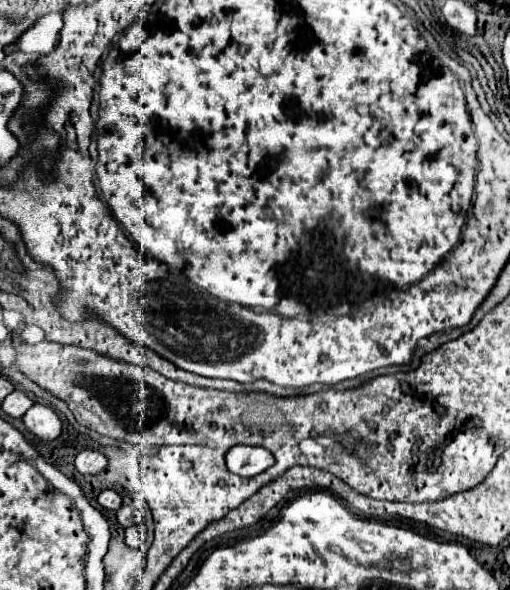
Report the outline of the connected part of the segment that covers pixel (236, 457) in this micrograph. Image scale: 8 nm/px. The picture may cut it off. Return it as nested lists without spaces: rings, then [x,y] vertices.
[[[234,445],[226,453],[226,465],[232,473],[240,477],[254,477],[258,473],[264,473],[268,467],[276,463],[274,455],[268,453],[264,447],[252,447],[252,445]]]

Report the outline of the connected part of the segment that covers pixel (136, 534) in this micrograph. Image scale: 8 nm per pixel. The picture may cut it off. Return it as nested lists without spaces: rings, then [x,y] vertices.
[[[134,525],[134,527],[126,529],[126,545],[140,549],[144,545],[144,541],[146,541],[146,527],[144,525]]]

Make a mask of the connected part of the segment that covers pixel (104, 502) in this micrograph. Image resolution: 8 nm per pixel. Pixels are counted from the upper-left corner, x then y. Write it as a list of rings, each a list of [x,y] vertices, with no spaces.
[[[106,489],[106,491],[102,491],[102,493],[98,495],[98,503],[100,503],[104,509],[108,509],[108,511],[118,511],[120,505],[122,505],[122,499],[120,499],[120,495],[118,495],[116,491]]]

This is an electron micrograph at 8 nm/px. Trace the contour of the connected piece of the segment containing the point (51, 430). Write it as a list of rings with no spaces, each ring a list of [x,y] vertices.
[[[34,403],[22,415],[22,421],[24,421],[24,425],[26,425],[28,431],[32,431],[34,435],[38,435],[44,441],[54,441],[62,433],[62,421],[54,413],[54,409],[48,407],[48,405]]]

